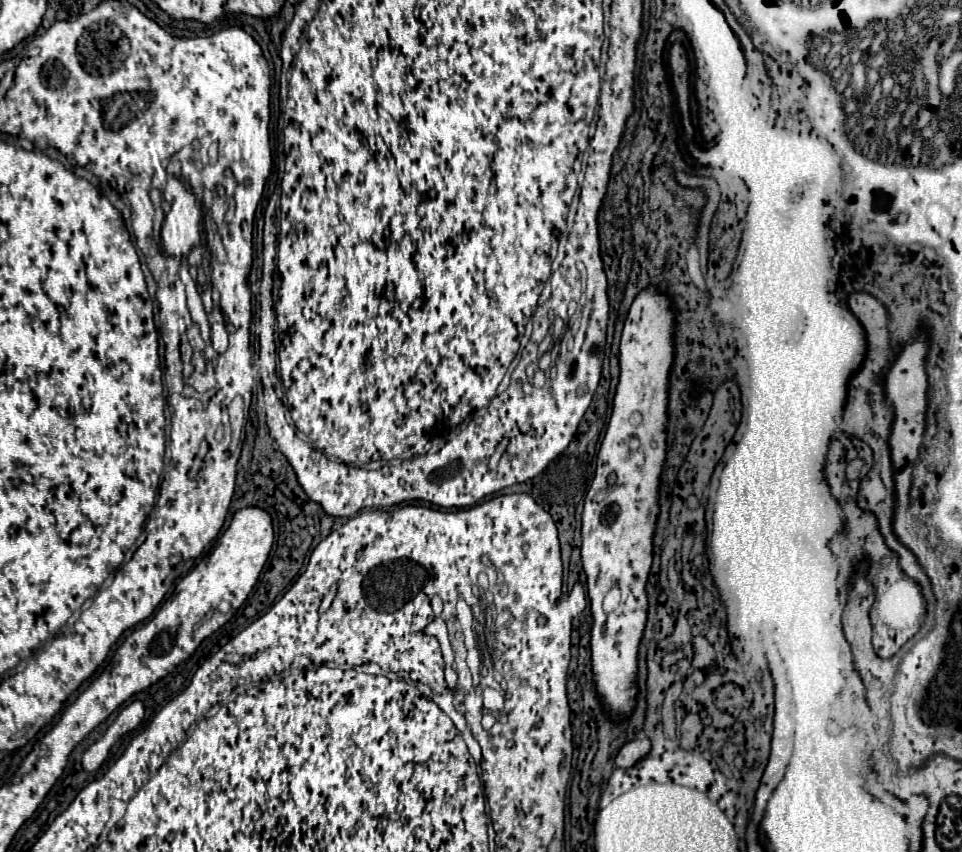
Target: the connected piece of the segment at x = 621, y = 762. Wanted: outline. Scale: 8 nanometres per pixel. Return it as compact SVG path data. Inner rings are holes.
M641 734L633 742L629 742L627 746L621 748L621 752L615 758L615 764L617 764L617 768L631 768L639 760L643 760L649 752L651 752L651 742L647 736Z

